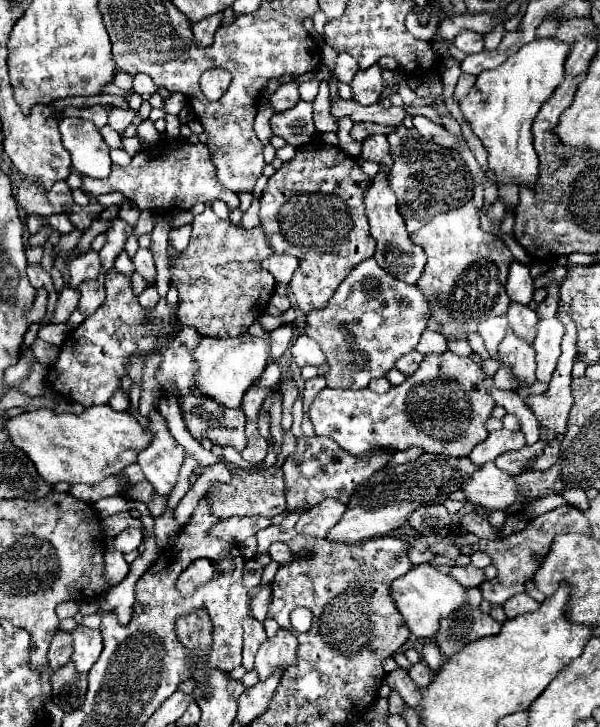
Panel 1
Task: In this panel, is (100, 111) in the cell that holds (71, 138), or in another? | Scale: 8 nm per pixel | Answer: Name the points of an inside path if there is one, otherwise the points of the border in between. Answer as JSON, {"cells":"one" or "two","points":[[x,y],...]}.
{"cells":"two","points":[[64,116],[78,117],[86,120],[91,120],[99,129]]}

